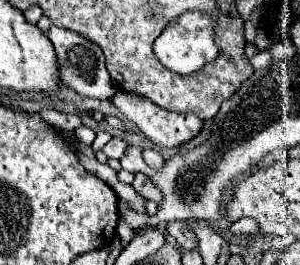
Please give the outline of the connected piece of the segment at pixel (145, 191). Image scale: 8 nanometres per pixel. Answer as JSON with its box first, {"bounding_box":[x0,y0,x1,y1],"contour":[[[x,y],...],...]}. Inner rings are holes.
{"bounding_box":[131,174,161,202],"contour":[[[135,174],[135,180],[133,180],[133,184],[131,184],[133,188],[135,188],[135,192],[141,196],[141,198],[145,198],[147,202],[157,202],[157,200],[161,200],[161,192],[157,192],[157,188],[153,188],[153,184],[149,184],[149,180],[145,178],[145,176],[141,176],[141,174]]]}

